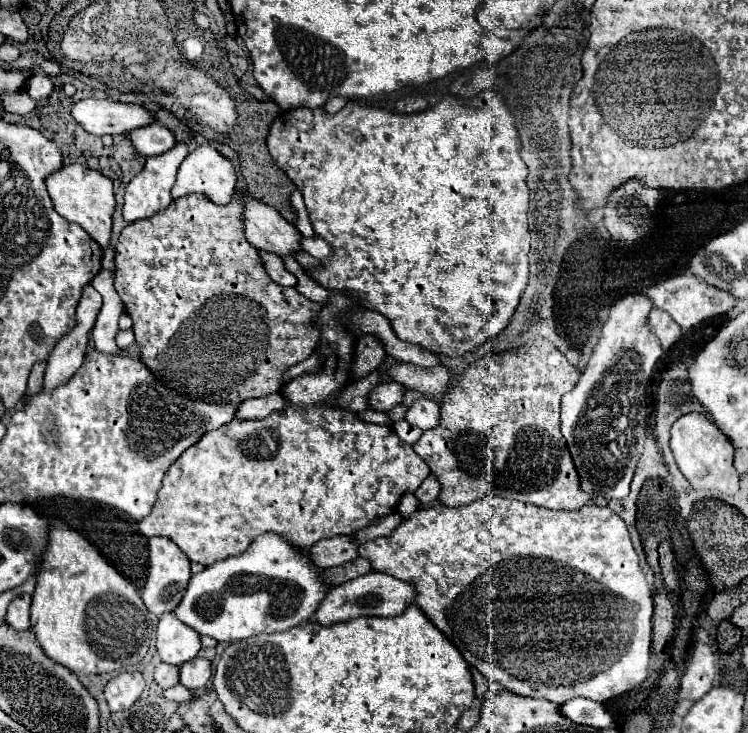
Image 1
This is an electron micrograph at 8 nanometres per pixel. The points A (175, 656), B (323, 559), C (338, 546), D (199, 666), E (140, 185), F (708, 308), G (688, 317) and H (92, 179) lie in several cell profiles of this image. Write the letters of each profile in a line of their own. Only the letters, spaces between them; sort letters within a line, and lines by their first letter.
A
B C
D
E
F G
H

